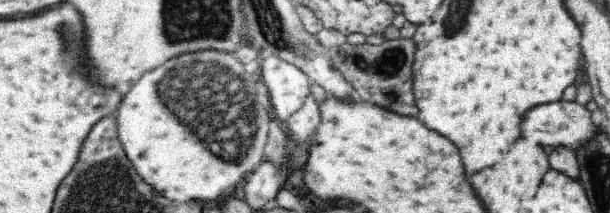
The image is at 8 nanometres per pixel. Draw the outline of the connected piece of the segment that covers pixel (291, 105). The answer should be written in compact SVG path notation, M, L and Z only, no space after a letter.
M270 56L264 60L264 82L275 106L276 117L286 122L310 96L311 77L302 68Z

